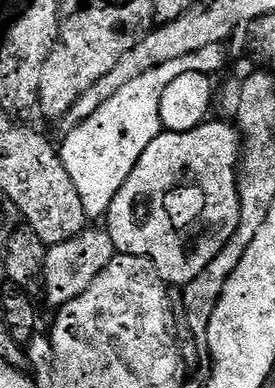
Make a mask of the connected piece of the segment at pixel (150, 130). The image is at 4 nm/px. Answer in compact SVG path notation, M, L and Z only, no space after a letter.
M219 44L205 46L184 58L174 58L162 62L156 68L148 68L142 74L94 110L88 118L80 124L69 127L68 137L64 145L59 145L58 151L62 162L66 166L66 174L74 181L74 190L78 190L78 198L82 198L82 210L86 210L89 221L96 222L99 218L107 217L110 202L114 202L114 194L122 190L122 182L130 178L130 170L142 158L142 150L154 142L162 131L160 127L160 103L162 90L178 78L183 72L206 72L217 74L224 68L224 51Z

